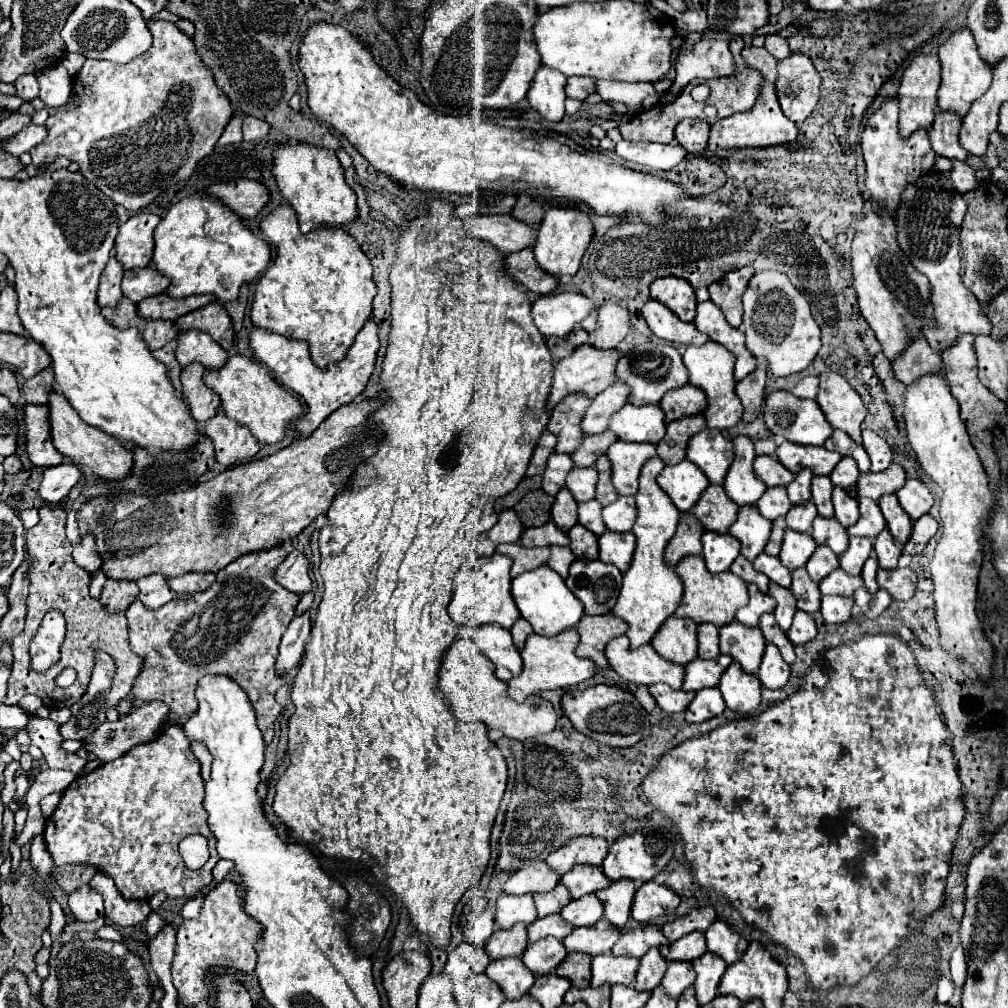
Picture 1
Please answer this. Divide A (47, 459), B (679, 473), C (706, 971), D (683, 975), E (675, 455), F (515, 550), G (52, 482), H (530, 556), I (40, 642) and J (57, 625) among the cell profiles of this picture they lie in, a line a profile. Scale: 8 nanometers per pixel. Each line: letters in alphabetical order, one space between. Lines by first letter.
A
B
C
D
E
F H
G
I J

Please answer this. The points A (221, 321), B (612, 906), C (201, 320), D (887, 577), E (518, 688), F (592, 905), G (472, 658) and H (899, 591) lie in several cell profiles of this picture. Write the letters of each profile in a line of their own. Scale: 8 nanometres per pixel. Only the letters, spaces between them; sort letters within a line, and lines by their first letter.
A C
B
D H
E
F
G

